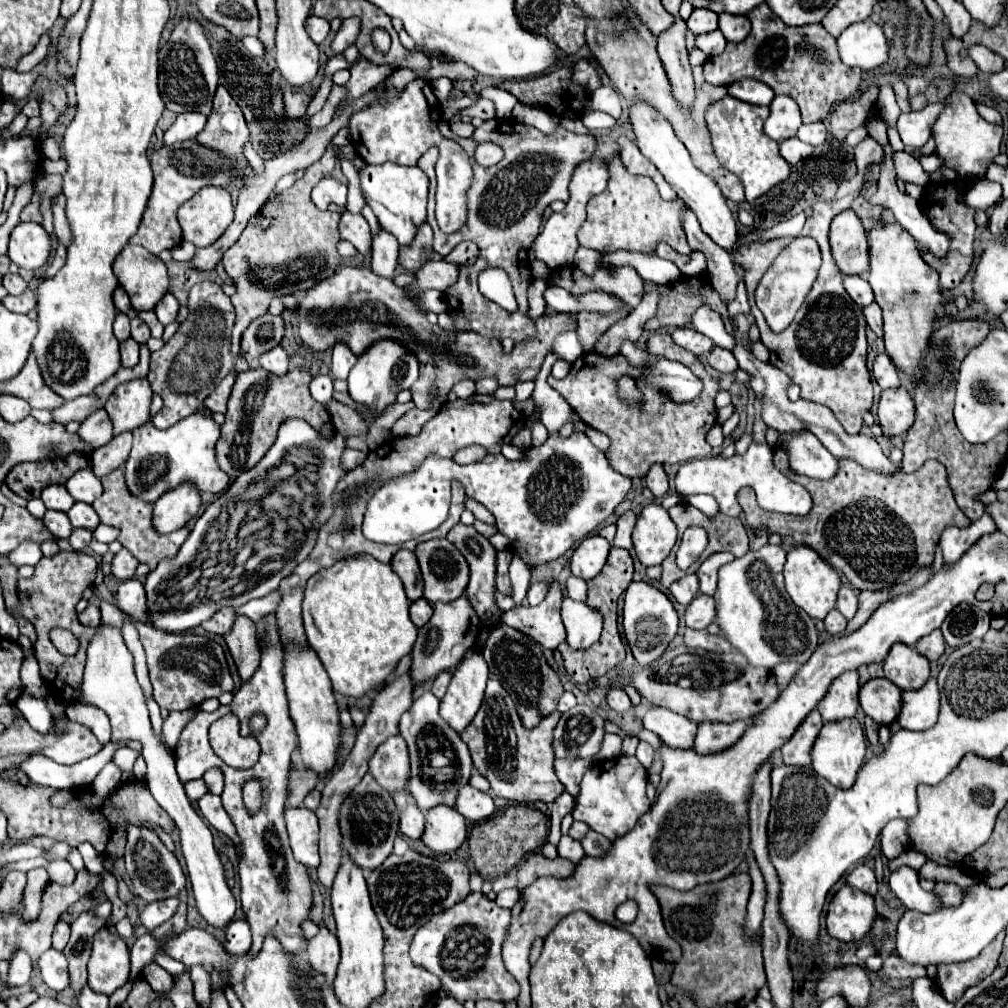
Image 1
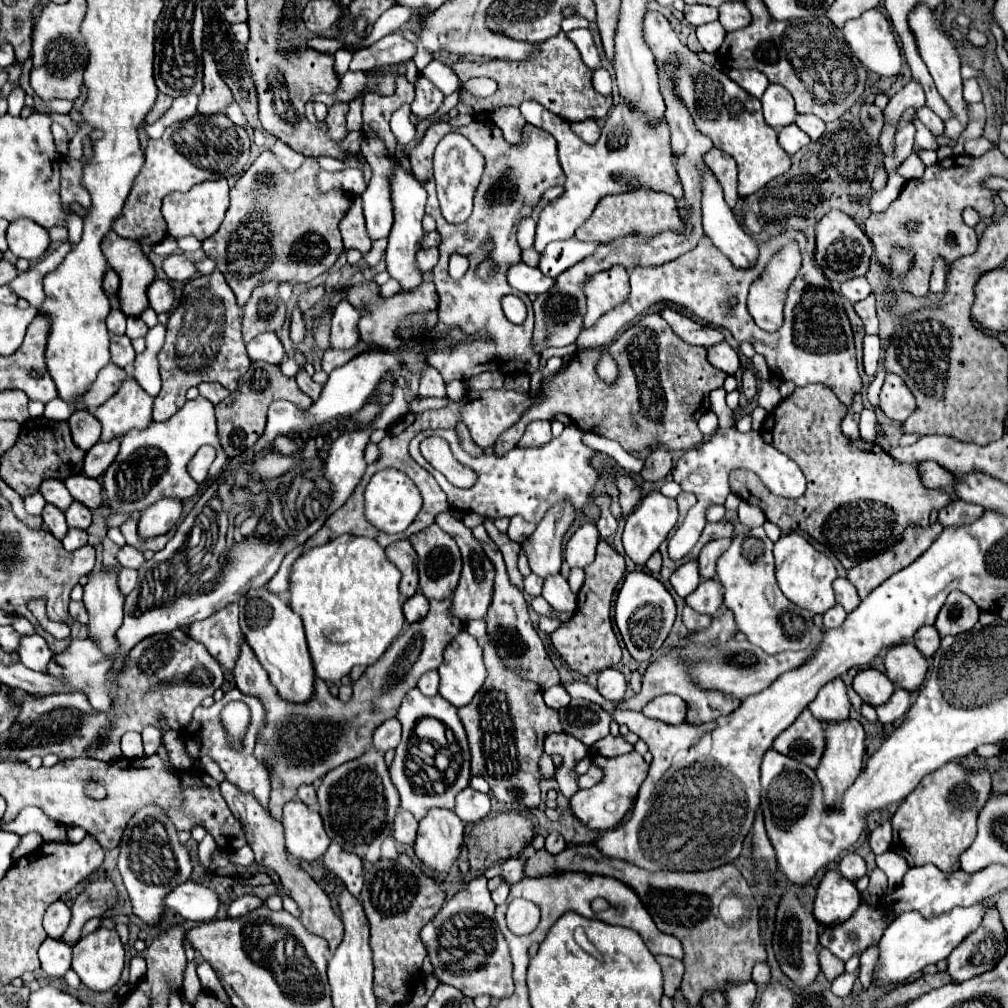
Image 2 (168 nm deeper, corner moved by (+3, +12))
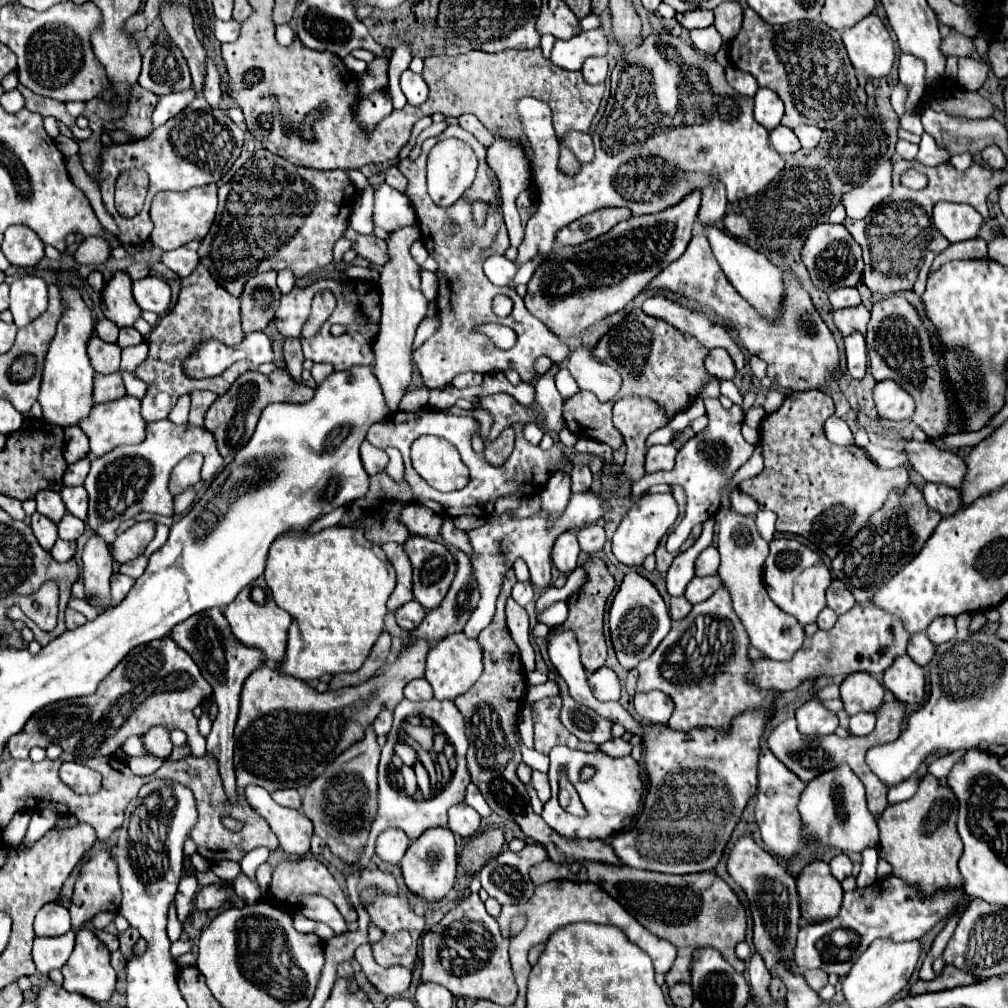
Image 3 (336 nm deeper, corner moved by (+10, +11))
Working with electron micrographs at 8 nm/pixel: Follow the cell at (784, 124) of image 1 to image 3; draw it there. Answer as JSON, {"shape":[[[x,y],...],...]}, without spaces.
{"shape":[[[758,89],[758,93],[754,95],[756,121],[762,127],[766,127],[768,131],[772,131],[774,127],[780,125],[782,115],[784,115],[784,107],[782,107],[782,101],[778,99],[778,93],[774,93],[770,89]]]}

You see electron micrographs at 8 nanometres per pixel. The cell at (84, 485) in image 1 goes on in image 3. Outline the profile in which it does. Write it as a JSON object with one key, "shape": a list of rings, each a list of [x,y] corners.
{"shape":[[[82,485],[78,487],[64,487],[60,491],[62,499],[64,499],[64,505],[68,509],[68,513],[76,515],[78,519],[86,521],[86,513],[88,513],[88,493]]]}

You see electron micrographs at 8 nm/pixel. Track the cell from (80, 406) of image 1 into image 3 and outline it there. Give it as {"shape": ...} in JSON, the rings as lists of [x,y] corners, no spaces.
{"shape":[[[120,373],[96,375],[94,377],[94,403],[104,403],[104,401],[120,399],[124,395],[126,395],[126,389],[124,389]]]}

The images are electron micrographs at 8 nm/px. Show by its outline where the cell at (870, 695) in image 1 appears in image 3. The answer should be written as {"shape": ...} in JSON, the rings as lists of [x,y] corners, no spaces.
{"shape":[[[858,671],[842,681],[840,697],[848,715],[856,715],[860,711],[876,711],[882,705],[884,687],[872,675]]]}

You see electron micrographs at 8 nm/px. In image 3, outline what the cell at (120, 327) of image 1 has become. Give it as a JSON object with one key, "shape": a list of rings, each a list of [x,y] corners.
{"shape":[[[100,319],[100,321],[96,323],[96,335],[98,335],[100,339],[106,339],[108,343],[116,343],[118,331],[120,331],[118,325],[112,323],[112,321],[108,321],[108,319]]]}

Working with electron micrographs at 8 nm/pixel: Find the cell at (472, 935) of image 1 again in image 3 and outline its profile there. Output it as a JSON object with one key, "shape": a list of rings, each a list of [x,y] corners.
{"shape":[[[478,893],[466,897],[466,911],[456,905],[440,923],[422,937],[422,981],[440,983],[454,997],[490,999],[500,1005],[510,1005],[516,999],[516,983],[508,959],[508,941],[500,935],[498,923],[488,915]]]}

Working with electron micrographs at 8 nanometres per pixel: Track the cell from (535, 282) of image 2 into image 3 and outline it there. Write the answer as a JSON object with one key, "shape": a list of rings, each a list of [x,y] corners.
{"shape":[[[492,255],[492,257],[488,257],[486,263],[484,263],[484,273],[486,273],[486,277],[488,277],[494,285],[498,285],[498,287],[510,285],[510,281],[512,281],[514,275],[516,275],[516,271],[518,271],[516,263],[510,261],[510,259],[506,259],[504,255]]]}

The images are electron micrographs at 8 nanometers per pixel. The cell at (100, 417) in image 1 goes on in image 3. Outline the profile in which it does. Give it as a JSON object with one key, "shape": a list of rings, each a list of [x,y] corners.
{"shape":[[[70,425],[64,429],[66,445],[64,445],[64,459],[68,463],[76,463],[88,453],[88,439],[86,433],[78,425]]]}

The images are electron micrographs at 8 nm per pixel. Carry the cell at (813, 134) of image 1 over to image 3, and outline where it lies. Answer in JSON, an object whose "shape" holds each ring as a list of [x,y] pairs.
{"shape":[[[802,125],[802,127],[796,127],[794,133],[796,133],[796,137],[800,139],[802,147],[806,147],[806,149],[816,147],[818,141],[820,141],[820,137],[822,137],[822,129],[818,129],[818,127],[814,127],[814,125]]]}

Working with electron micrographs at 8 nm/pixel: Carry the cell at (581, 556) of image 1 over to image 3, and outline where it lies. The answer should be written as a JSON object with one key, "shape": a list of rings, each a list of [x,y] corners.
{"shape":[[[568,531],[568,533],[562,533],[556,543],[554,543],[554,549],[552,549],[552,561],[554,565],[564,571],[564,573],[570,573],[576,569],[578,565],[578,555],[580,555],[580,545],[578,545],[578,539],[576,539],[576,533]]]}

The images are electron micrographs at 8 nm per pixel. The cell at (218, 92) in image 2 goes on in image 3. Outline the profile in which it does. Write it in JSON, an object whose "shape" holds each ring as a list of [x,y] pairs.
{"shape":[[[164,1],[162,3],[162,21],[164,21],[164,29],[168,31],[172,41],[180,47],[180,51],[184,53],[184,57],[188,61],[188,67],[192,73],[192,89],[196,93],[202,93],[204,79],[206,79],[206,51],[194,33],[190,9],[178,7],[178,5],[168,5]]]}

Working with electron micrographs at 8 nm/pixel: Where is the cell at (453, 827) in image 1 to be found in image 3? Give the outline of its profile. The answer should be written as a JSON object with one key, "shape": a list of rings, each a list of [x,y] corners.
{"shape":[[[434,827],[430,831],[424,831],[418,839],[414,839],[400,863],[408,889],[430,901],[442,899],[454,887],[456,865],[458,865],[456,839],[454,833],[444,827]]]}

